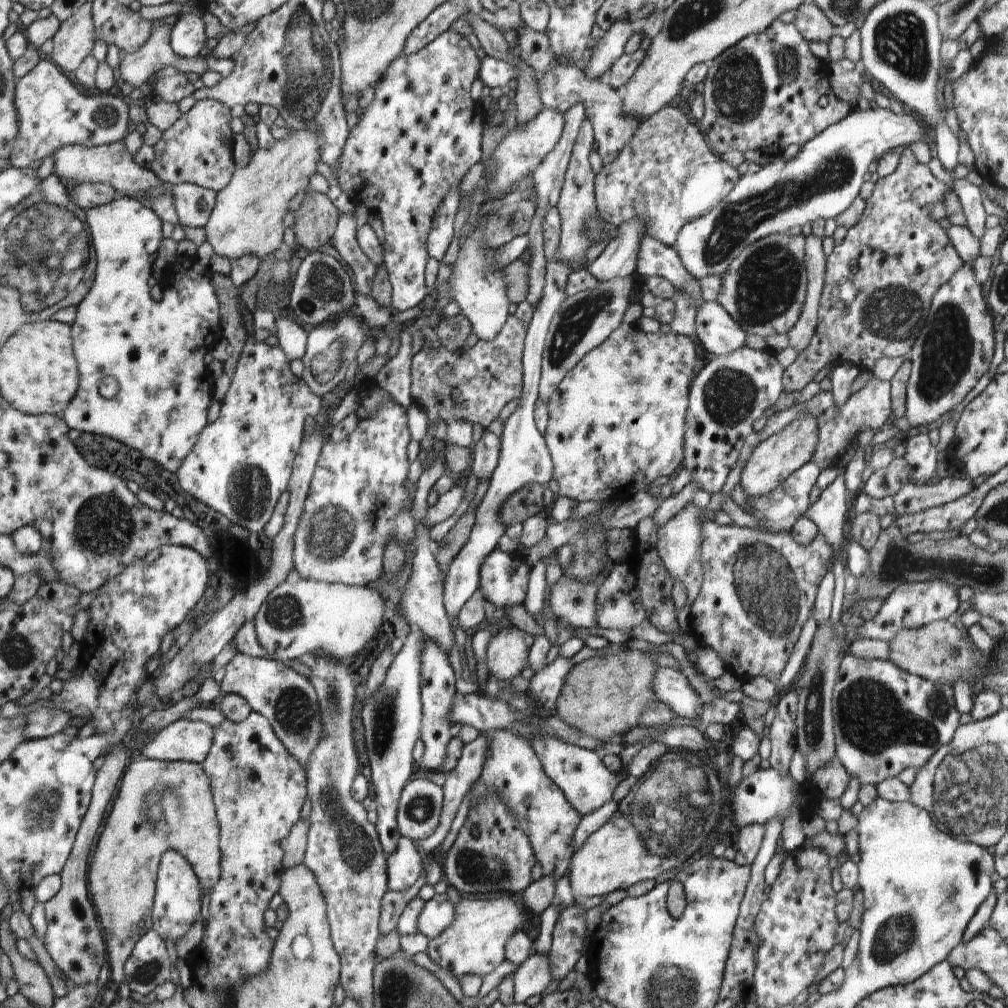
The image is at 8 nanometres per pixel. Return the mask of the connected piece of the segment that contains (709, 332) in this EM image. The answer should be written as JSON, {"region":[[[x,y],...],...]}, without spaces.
{"region":[[[704,301],[704,306],[697,308],[694,325],[695,336],[704,349],[716,356],[732,354],[746,346],[746,330],[718,302]]]}

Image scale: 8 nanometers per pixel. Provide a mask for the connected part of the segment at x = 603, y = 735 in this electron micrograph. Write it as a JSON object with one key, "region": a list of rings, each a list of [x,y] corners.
{"region":[[[624,648],[619,652],[588,658],[568,672],[564,686],[557,700],[555,715],[560,716],[566,724],[578,728],[582,734],[588,734],[596,740],[605,742],[614,736],[626,736],[642,722],[642,712],[656,702],[654,695],[654,674],[657,670],[652,653]]]}

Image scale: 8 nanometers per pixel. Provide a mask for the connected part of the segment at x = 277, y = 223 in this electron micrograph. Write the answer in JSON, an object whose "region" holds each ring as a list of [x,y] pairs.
{"region":[[[316,128],[314,130],[290,129],[286,139],[276,141],[274,146],[270,146],[267,150],[258,149],[246,166],[236,170],[229,185],[217,193],[216,206],[204,226],[206,241],[214,248],[214,252],[225,260],[247,255],[256,256],[260,260],[276,253],[276,248],[282,244],[282,234],[284,234],[282,216],[288,210],[288,200],[300,190],[300,186],[302,188],[308,186],[310,176],[316,174],[317,163],[322,161],[322,157],[322,134]]]}

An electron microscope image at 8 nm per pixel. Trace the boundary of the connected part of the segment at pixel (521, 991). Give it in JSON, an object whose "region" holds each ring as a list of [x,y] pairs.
{"region":[[[532,954],[514,972],[514,1003],[526,1003],[528,998],[541,994],[552,978],[548,954]]]}

